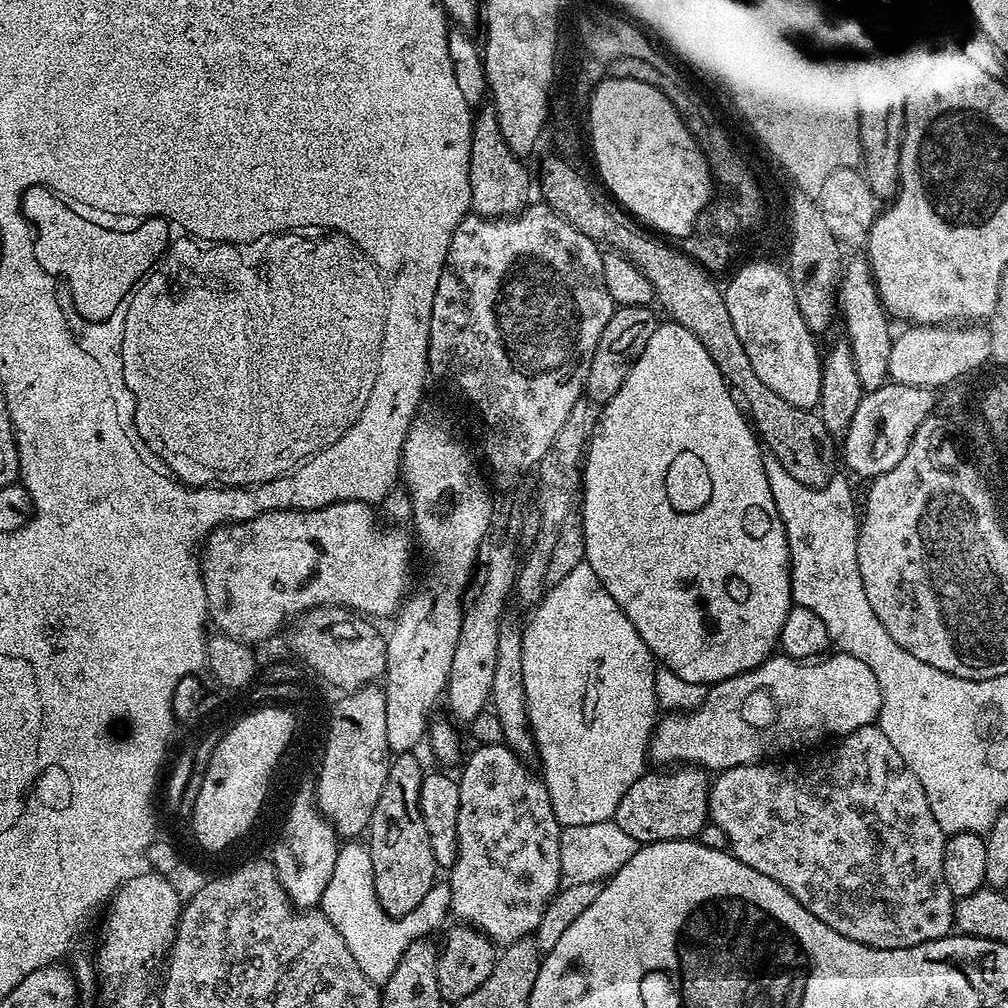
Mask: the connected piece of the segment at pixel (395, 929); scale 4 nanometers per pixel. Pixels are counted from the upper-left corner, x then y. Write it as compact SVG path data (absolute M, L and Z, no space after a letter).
M344 842L337 847L334 874L330 874L330 882L318 908L330 922L334 922L334 930L342 934L346 950L354 954L354 962L358 962L362 974L366 974L373 984L383 986L390 974L394 974L394 966L398 966L410 942L431 937L435 928L445 927L444 919L449 919L452 903L447 883L437 882L433 884L430 894L426 894L426 898L422 898L422 902L418 902L410 914L390 916L376 897L374 862L370 862L367 843Z

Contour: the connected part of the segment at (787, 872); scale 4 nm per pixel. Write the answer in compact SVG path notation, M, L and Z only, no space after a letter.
M867 724L854 730L849 736L837 739L836 744L825 756L817 760L808 760L805 764L776 764L780 762L757 762L743 764L721 771L711 781L708 789L708 815L711 823L722 826L728 839L728 848L750 870L758 870L758 874L766 874L766 878L774 878L778 886L782 886L810 914L814 914L826 926L838 930L846 938L854 942L862 942L871 948L882 950L898 950L918 946L922 942L934 942L938 938L949 935L953 931L954 921L952 909L954 898L950 894L950 886L946 886L946 878L942 878L942 854L946 839L942 826L934 822L934 814L930 814L930 802L926 802L926 790L922 790L922 782L914 778L914 770L902 762L902 754L894 750L890 738L882 734L876 724Z

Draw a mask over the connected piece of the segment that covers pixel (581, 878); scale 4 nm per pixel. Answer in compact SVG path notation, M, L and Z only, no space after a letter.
M615 819L603 820L602 822L586 822L585 824L569 824L561 827L560 830L560 886L561 888L569 888L570 886L583 886L586 882L594 882L600 884L607 881L618 870L622 870L622 866L626 866L626 862L630 862L630 858L634 858L638 845L634 838L630 838L630 834L626 834L626 830L622 830L622 826L618 826Z

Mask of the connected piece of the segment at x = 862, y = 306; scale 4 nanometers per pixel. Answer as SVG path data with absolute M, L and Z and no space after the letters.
M854 256L845 263L839 283L838 298L840 314L841 317L844 316L846 324L846 339L851 346L851 352L855 354L859 380L865 391L878 389L889 379L890 350L894 338L888 326L890 318L877 294L872 281L872 270L865 257Z

